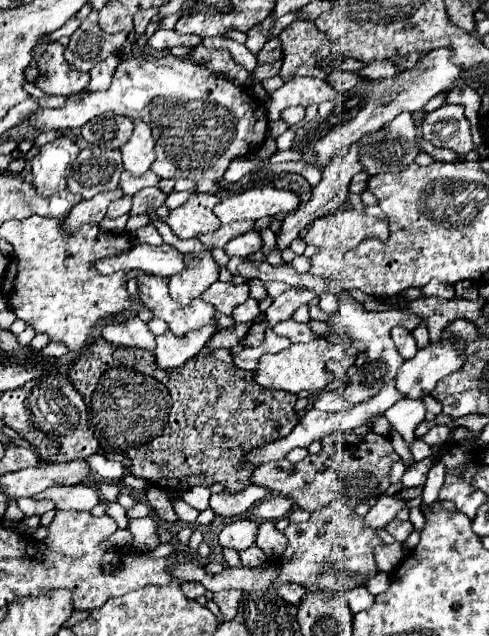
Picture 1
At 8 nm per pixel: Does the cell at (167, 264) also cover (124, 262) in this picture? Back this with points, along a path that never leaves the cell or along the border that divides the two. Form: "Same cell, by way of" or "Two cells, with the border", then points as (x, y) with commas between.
Same cell, by way of (146, 262)

